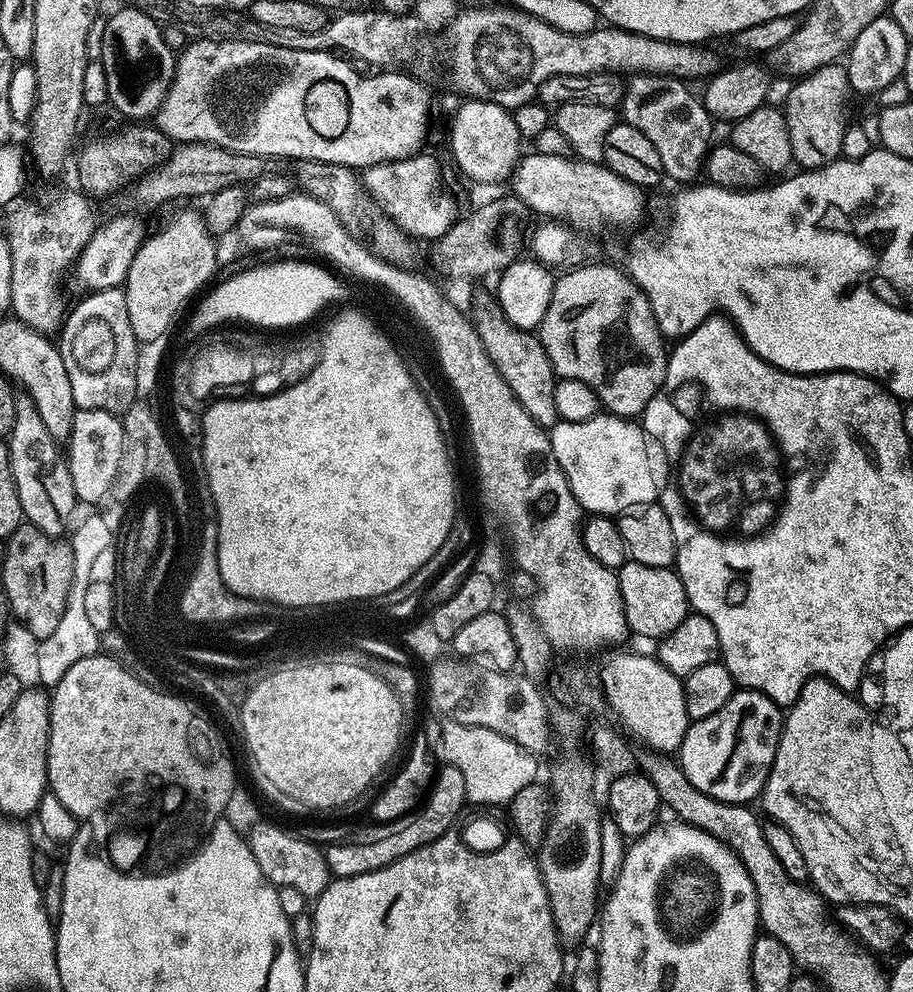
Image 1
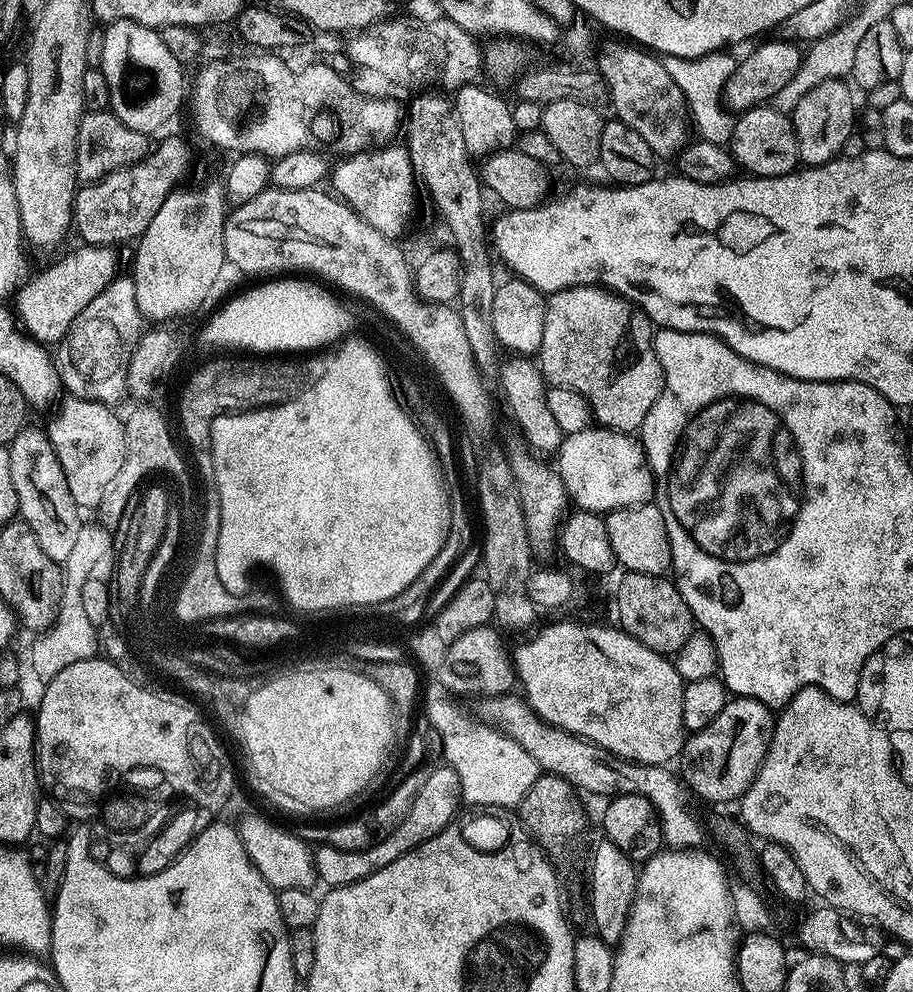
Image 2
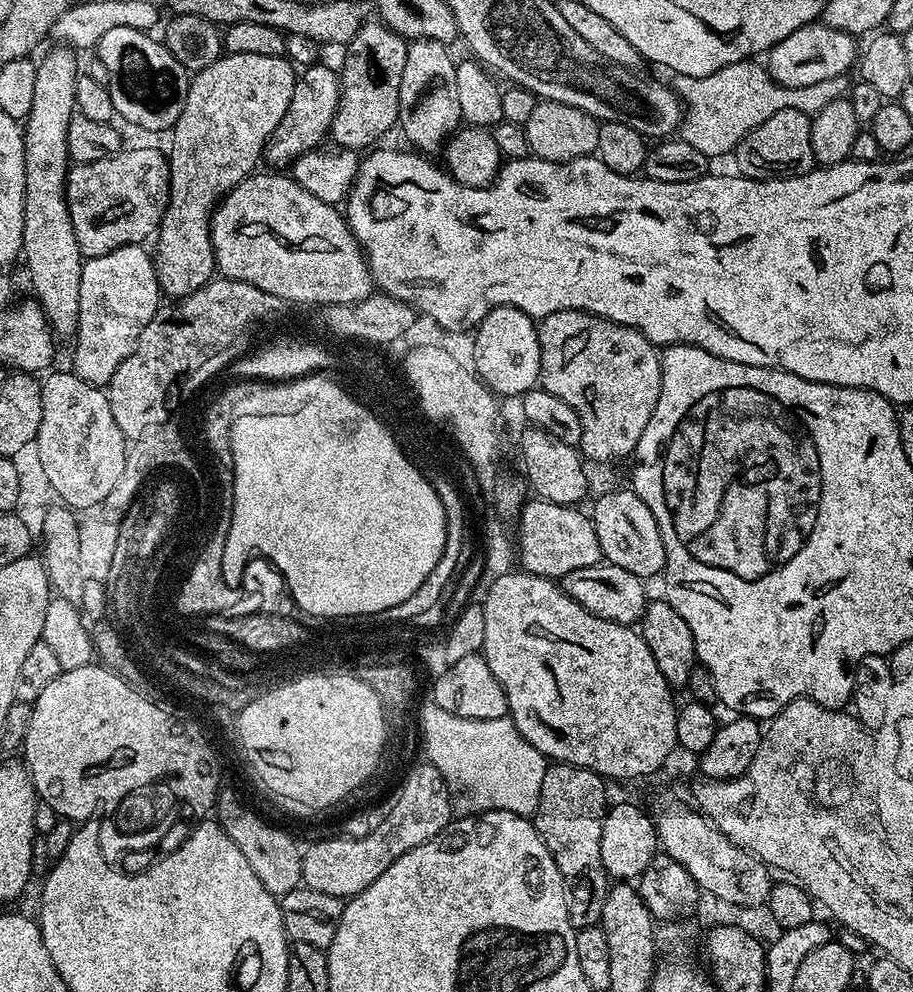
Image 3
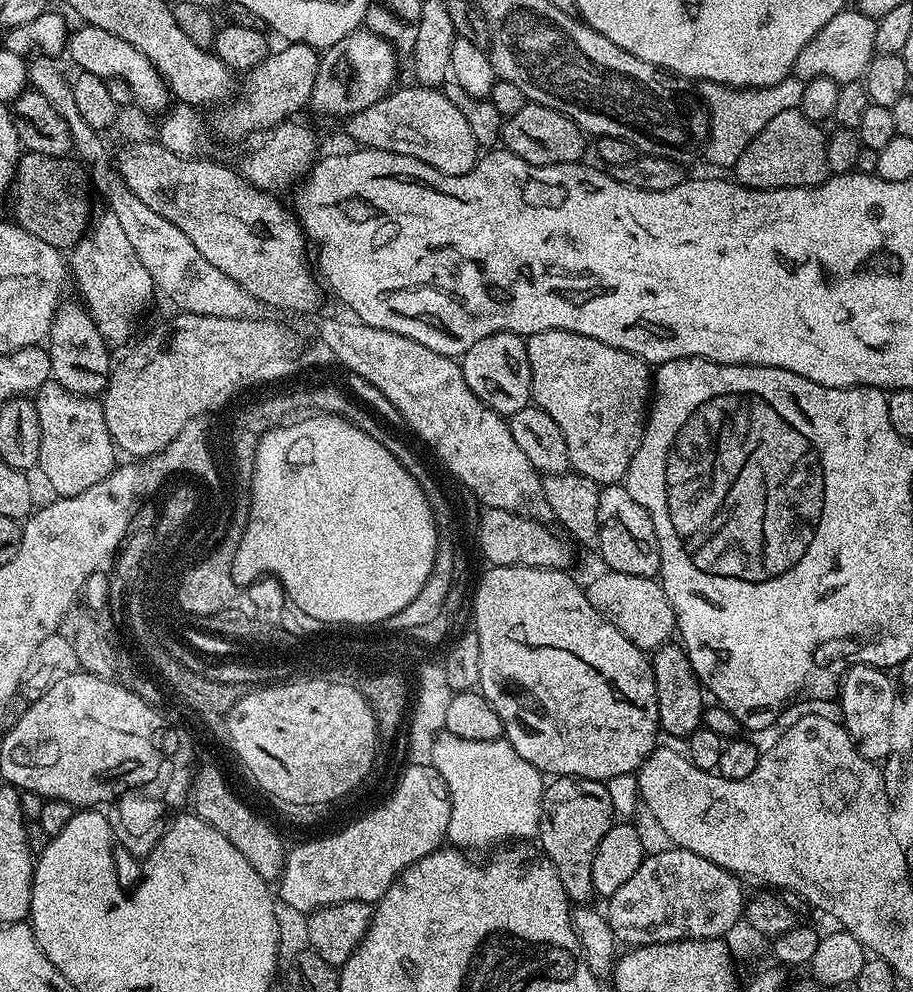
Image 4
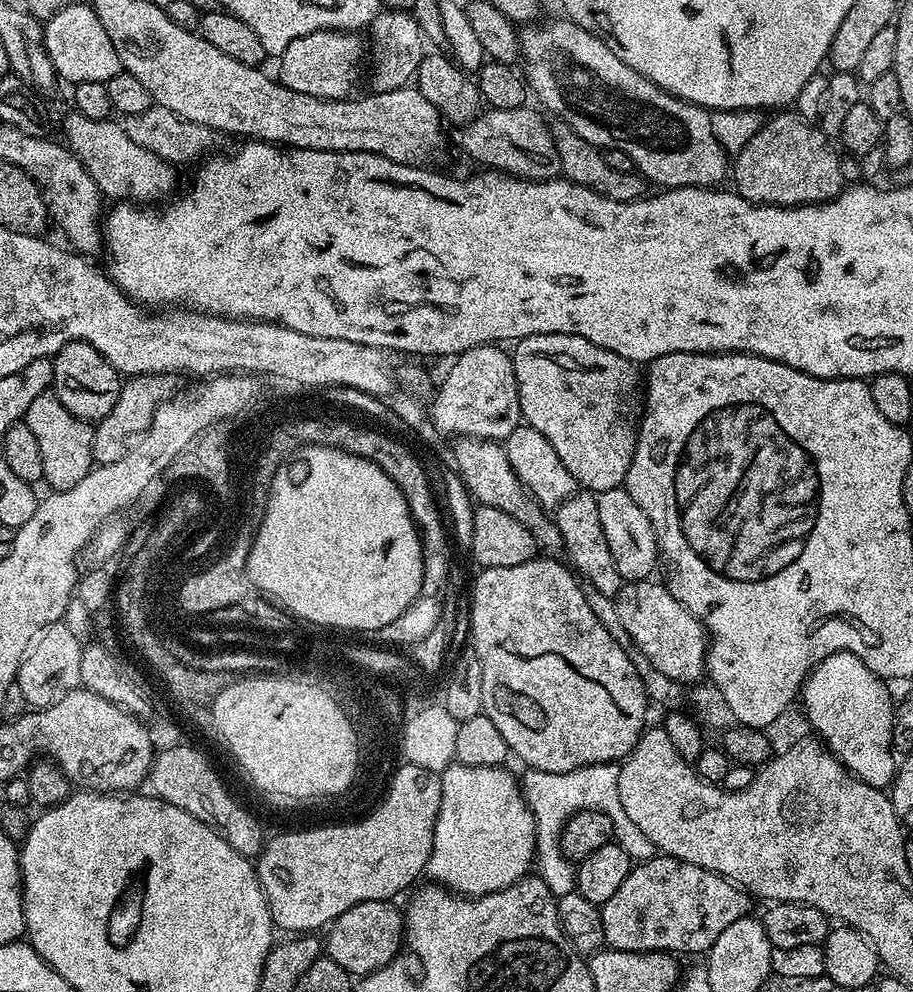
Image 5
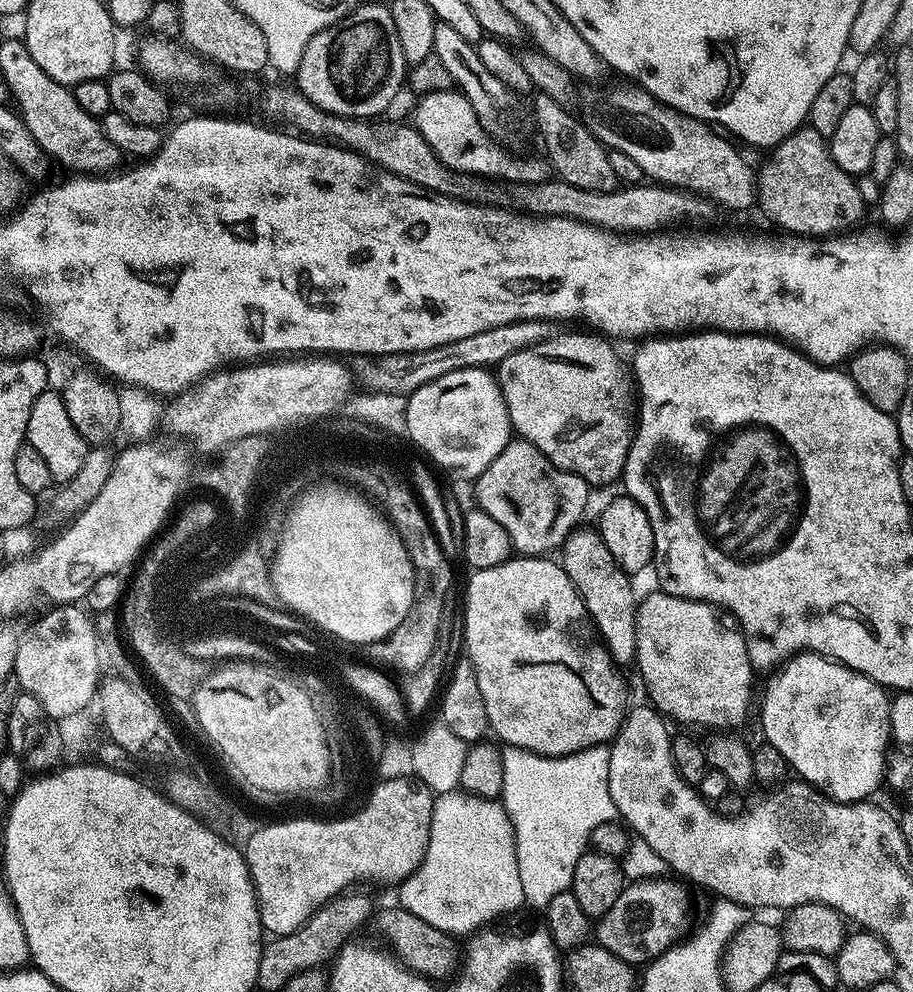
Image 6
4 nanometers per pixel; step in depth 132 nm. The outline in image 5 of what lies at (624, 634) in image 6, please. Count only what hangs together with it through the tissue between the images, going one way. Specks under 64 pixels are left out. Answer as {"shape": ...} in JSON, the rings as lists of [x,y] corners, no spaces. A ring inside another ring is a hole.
{"shape":[[[577,490],[555,509],[554,521],[561,532],[563,555],[568,556],[567,563],[574,569],[575,575],[605,596],[615,597],[622,587],[622,581],[618,574],[618,566],[614,566],[614,557],[610,555],[606,534],[602,534],[602,518],[598,518],[596,496],[587,490]]]}

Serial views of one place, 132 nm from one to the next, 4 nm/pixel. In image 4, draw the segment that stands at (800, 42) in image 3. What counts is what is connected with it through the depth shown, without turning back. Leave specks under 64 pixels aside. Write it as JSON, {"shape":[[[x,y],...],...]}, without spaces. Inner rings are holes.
{"shape":[[[845,10],[834,14],[818,34],[798,54],[794,69],[797,77],[811,82],[815,76],[825,76],[828,80],[836,80],[837,85],[851,80],[858,80],[868,70],[868,63],[877,55],[874,34],[876,33],[877,17],[867,16],[859,10]]]}

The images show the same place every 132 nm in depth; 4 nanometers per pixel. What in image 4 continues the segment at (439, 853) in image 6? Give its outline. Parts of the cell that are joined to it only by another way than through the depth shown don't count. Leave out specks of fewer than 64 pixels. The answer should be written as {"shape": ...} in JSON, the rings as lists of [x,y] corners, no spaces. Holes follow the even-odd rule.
{"shape":[[[442,731],[433,742],[431,765],[446,782],[450,798],[450,826],[446,837],[449,845],[460,850],[468,848],[492,848],[505,842],[524,842],[527,836],[535,837],[540,826],[540,803],[544,797],[545,777],[514,746],[501,738],[474,742],[458,738],[454,734]]]}

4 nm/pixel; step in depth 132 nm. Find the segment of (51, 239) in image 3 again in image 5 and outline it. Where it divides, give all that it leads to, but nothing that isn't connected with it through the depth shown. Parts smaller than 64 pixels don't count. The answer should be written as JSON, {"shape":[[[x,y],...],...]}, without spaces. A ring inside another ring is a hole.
{"shape":[[[75,340],[51,357],[52,361],[52,388],[56,397],[79,420],[99,422],[114,410],[114,402],[118,402],[118,394],[122,387],[121,373],[116,367],[109,364],[94,346],[90,346],[84,340]]]}

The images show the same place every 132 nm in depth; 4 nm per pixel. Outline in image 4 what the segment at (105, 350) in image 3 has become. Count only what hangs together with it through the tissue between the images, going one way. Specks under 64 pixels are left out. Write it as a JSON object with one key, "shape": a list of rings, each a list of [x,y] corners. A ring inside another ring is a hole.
{"shape":[[[107,210],[80,237],[70,252],[70,270],[80,286],[83,303],[86,305],[92,321],[98,326],[108,342],[124,340],[132,328],[132,315],[154,296],[154,285],[146,266],[138,262],[138,254],[130,247],[126,233],[118,218]]]}

